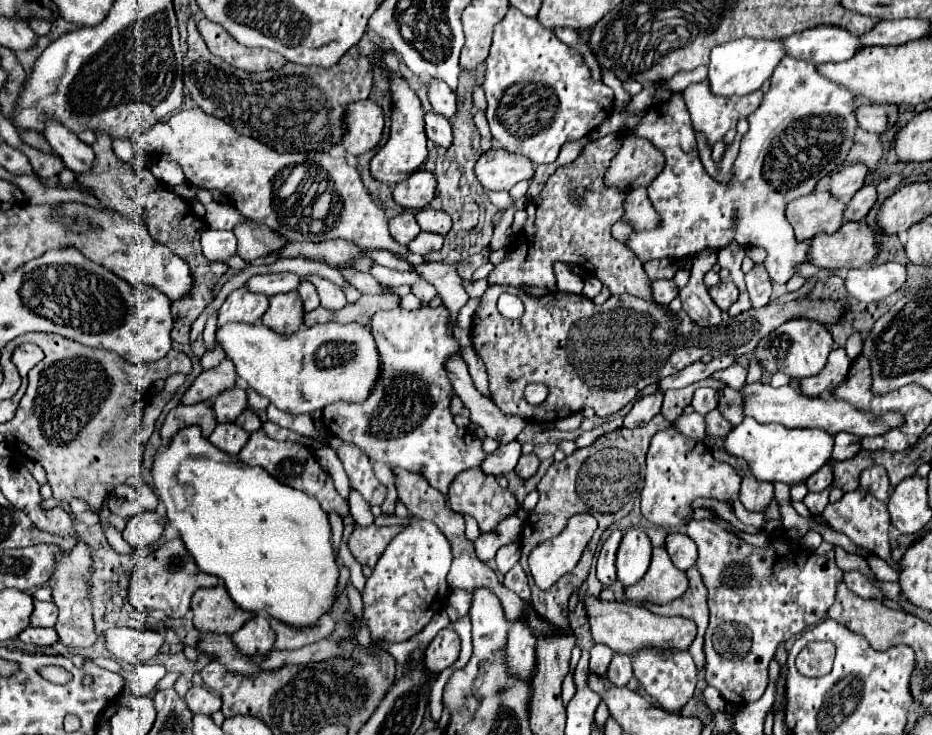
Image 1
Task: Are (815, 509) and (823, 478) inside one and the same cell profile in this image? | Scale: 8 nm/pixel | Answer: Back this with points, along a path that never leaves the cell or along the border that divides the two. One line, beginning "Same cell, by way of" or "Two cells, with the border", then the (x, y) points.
Two cells, with the border (809, 493), (823, 492), (824, 490), (827, 490), (829, 487), (832, 488)

